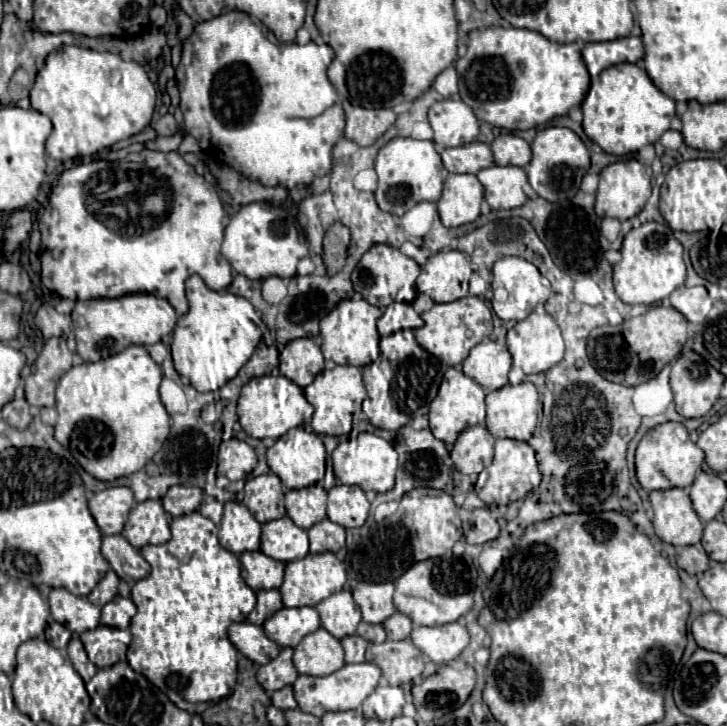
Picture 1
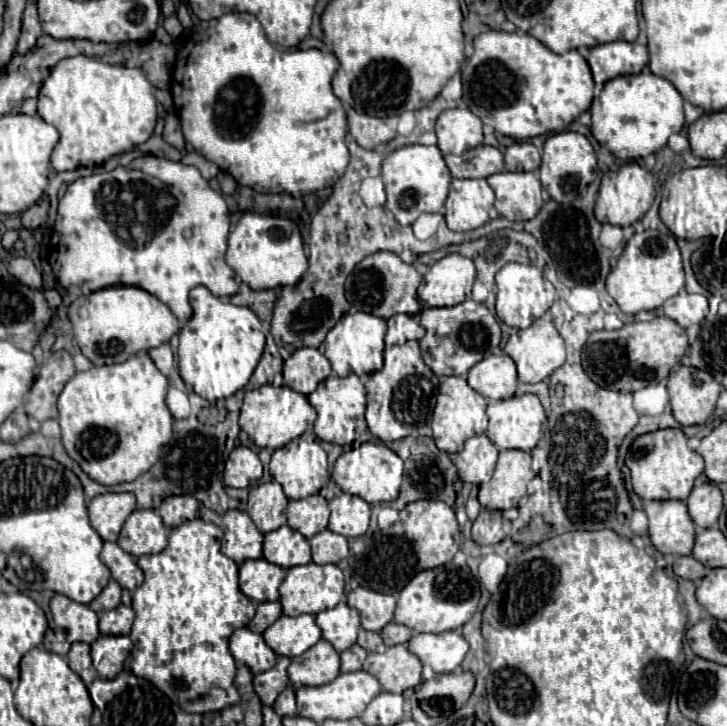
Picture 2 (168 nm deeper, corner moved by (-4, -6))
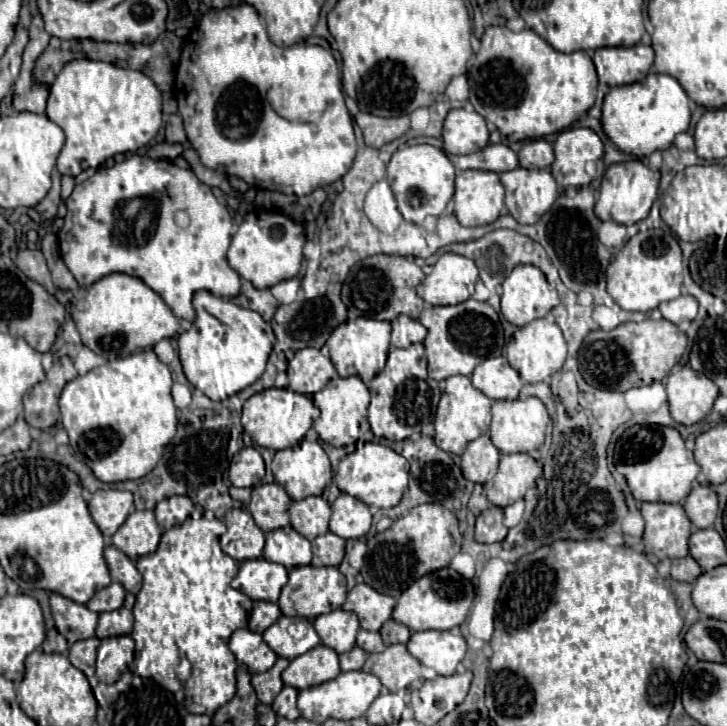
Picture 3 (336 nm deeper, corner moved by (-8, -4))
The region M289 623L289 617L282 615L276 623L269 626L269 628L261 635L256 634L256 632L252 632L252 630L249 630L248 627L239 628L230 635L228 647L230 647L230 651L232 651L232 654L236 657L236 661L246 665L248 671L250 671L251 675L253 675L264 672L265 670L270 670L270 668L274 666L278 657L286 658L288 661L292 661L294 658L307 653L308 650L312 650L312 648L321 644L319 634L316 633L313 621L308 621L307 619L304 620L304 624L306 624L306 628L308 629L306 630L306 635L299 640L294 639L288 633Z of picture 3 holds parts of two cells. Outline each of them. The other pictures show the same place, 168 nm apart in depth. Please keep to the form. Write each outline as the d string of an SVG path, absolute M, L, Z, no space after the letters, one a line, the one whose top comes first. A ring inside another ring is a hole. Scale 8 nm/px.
M283 616L276 621L276 623L269 626L269 628L261 634L262 639L277 656L286 658L288 661L294 660L298 656L305 654L308 650L319 646L321 640L319 634L316 633L313 621L304 620L306 624L306 635L299 640L294 639L288 633L290 619Z
M248 627L234 631L230 635L228 647L236 661L246 665L251 675L270 670L279 657L260 634L252 632Z

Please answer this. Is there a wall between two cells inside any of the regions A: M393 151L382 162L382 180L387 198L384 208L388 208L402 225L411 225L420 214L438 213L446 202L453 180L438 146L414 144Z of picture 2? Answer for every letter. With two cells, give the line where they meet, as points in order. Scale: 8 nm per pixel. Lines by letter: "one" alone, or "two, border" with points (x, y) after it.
A: one

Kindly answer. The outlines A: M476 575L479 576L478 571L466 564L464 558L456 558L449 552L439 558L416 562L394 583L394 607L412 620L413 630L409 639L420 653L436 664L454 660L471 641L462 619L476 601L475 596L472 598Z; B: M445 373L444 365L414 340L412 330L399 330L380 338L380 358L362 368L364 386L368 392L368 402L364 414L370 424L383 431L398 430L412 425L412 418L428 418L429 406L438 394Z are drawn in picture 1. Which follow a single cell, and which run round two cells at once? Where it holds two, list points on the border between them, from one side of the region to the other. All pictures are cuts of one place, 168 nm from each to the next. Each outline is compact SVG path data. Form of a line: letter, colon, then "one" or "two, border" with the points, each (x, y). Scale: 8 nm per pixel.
A: two, border (461, 620), (442, 625), (413, 627)
B: one

